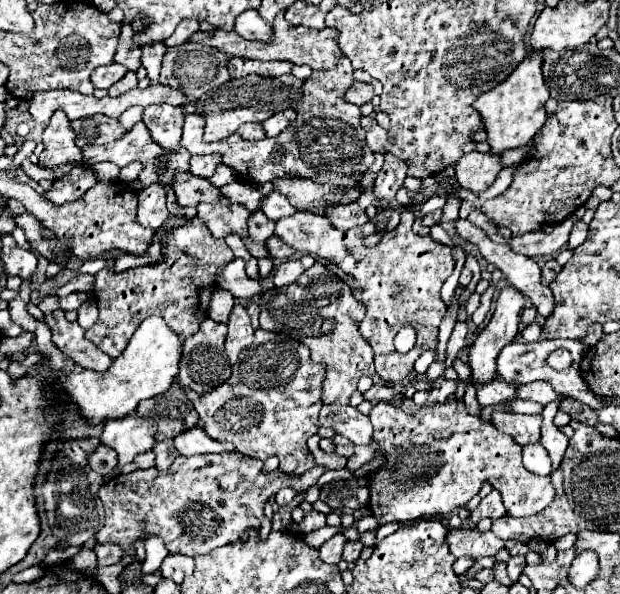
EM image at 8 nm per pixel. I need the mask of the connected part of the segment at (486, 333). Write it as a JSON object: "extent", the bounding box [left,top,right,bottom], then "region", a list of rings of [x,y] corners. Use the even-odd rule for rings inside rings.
{"extent":[468,285,526,385],"region":[[[512,285],[502,287],[502,291],[500,291],[500,295],[498,295],[498,299],[496,299],[496,309],[494,309],[494,315],[492,315],[490,323],[480,331],[480,335],[476,337],[476,341],[474,341],[472,347],[470,347],[468,361],[470,361],[470,367],[472,367],[472,385],[474,383],[488,383],[488,381],[496,375],[494,359],[498,357],[500,349],[502,349],[506,343],[510,343],[510,341],[516,337],[516,333],[520,331],[520,321],[518,321],[518,317],[520,317],[520,311],[522,311],[524,303],[526,303],[526,299],[524,299],[524,295],[522,295],[518,289],[514,289]]]}

